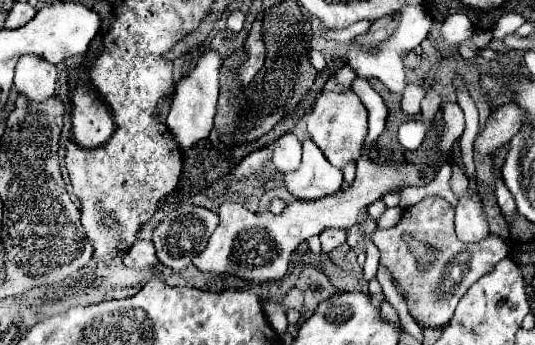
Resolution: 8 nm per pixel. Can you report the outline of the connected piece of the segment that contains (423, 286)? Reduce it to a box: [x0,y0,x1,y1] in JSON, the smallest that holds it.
[372,196,508,328]

